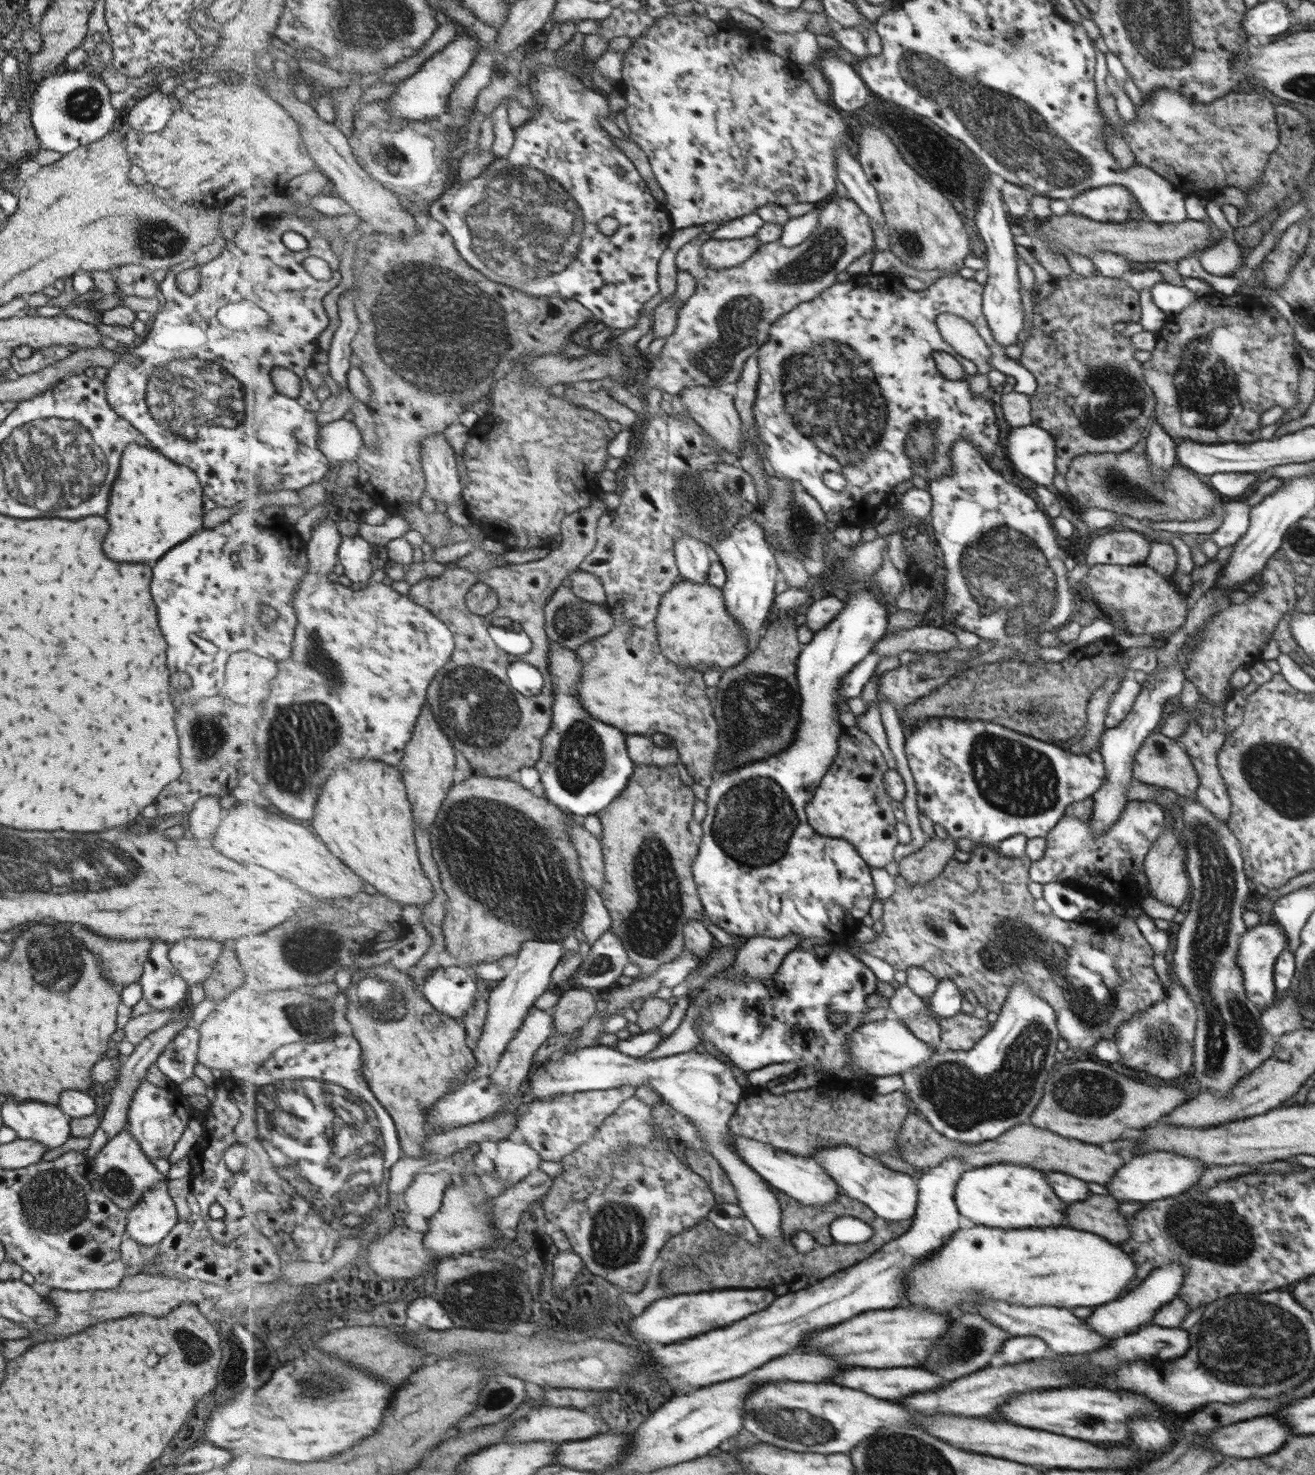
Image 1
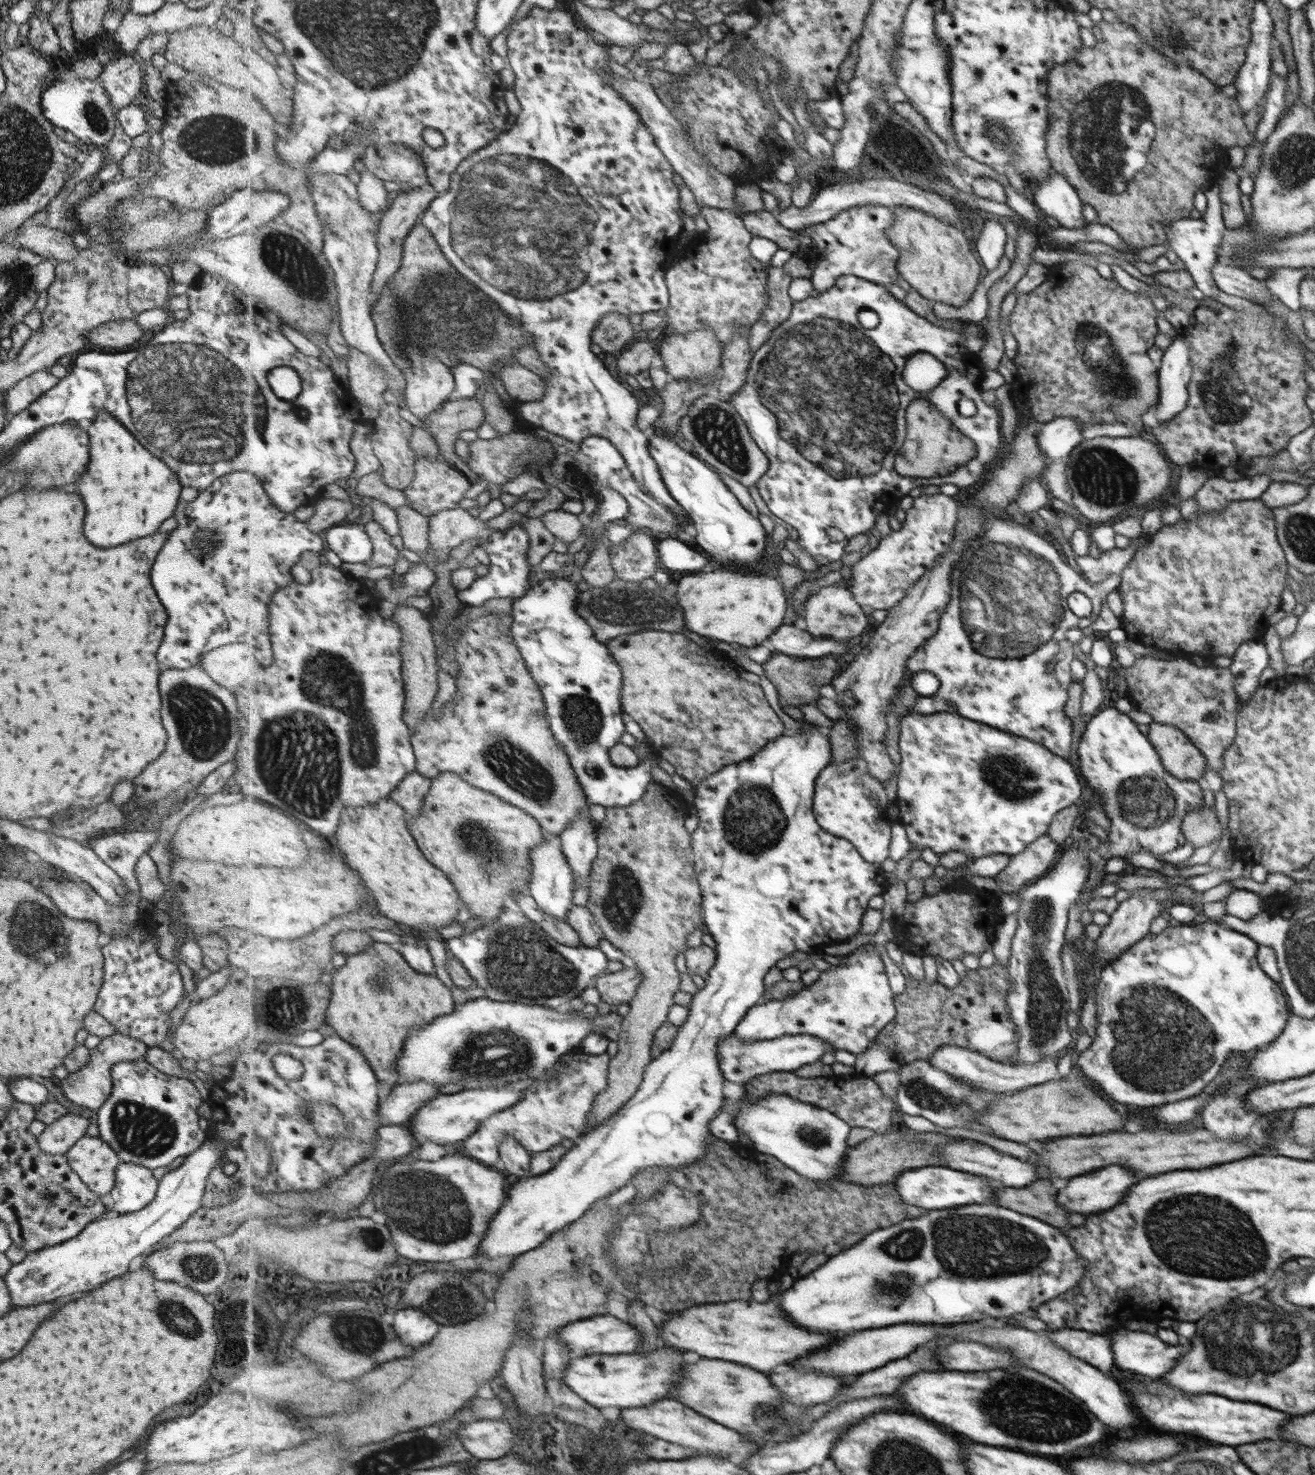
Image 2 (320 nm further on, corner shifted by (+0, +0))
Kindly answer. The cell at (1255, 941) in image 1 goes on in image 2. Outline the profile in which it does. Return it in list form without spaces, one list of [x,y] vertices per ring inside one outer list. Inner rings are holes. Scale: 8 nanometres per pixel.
[[[1201,918],[1193,924],[1182,925],[1171,923],[1166,930],[1160,934],[1150,932],[1132,948],[1122,953],[1116,961],[1110,962],[1099,970],[1100,977],[1094,983],[1095,1003],[1097,1006],[1097,1029],[1092,1039],[1092,1044],[1088,1050],[1078,1056],[1078,1066],[1084,1070],[1110,1098],[1122,1104],[1134,1104],[1134,1106],[1160,1106],[1166,1102],[1184,1101],[1190,1097],[1196,1097],[1202,1089],[1208,1086],[1210,1080],[1214,1080],[1221,1069],[1224,1068],[1226,1060],[1236,1053],[1250,1053],[1264,1048],[1272,1041],[1276,1040],[1285,1030],[1288,1018],[1288,1004],[1284,992],[1278,988],[1279,984],[1274,979],[1268,978],[1262,972],[1262,966],[1258,961],[1257,954],[1261,944],[1252,939],[1249,935],[1236,931],[1232,927],[1211,923],[1205,918]]]

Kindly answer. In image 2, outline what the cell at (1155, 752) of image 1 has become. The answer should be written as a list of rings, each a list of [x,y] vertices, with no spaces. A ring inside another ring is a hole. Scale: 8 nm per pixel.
[[[1152,721],[1147,729],[1150,742],[1161,755],[1166,771],[1181,780],[1203,780],[1207,766],[1206,757],[1185,732],[1158,721]]]

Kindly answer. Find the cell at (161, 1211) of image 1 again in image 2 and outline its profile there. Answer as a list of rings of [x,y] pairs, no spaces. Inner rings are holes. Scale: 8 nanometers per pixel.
[[[120,1161],[115,1170],[114,1186],[107,1197],[109,1208],[117,1214],[142,1210],[155,1197],[158,1181],[152,1175],[151,1168]]]

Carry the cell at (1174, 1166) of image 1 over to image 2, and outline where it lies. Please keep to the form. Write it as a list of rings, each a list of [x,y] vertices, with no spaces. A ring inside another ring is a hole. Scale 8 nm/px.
[[[1108,1166],[1098,1172],[1072,1178],[1058,1190],[1058,1204],[1070,1212],[1090,1214],[1116,1206],[1132,1184],[1140,1178],[1120,1166]]]

